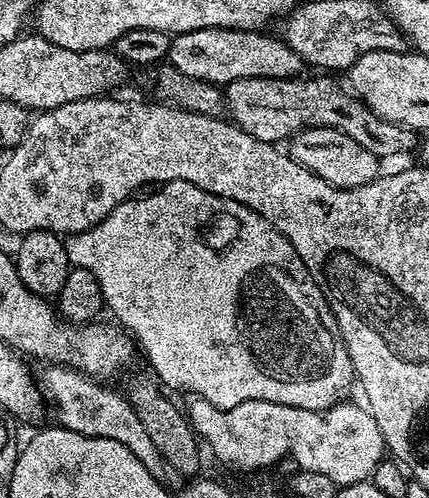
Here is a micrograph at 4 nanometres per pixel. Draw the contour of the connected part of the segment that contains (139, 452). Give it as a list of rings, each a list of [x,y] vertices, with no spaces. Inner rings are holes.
[[[47,366],[43,373],[38,373],[37,383],[42,391],[44,401],[55,407],[55,416],[58,427],[68,428],[77,434],[85,434],[89,438],[109,438],[121,442],[125,450],[129,450],[157,478],[160,482],[166,481],[169,469],[163,463],[157,446],[153,446],[153,438],[145,430],[141,418],[137,418],[137,412],[127,401],[122,391],[114,392],[107,388],[106,383],[100,382],[92,377],[86,376],[84,372],[78,372],[75,368],[66,366]]]

